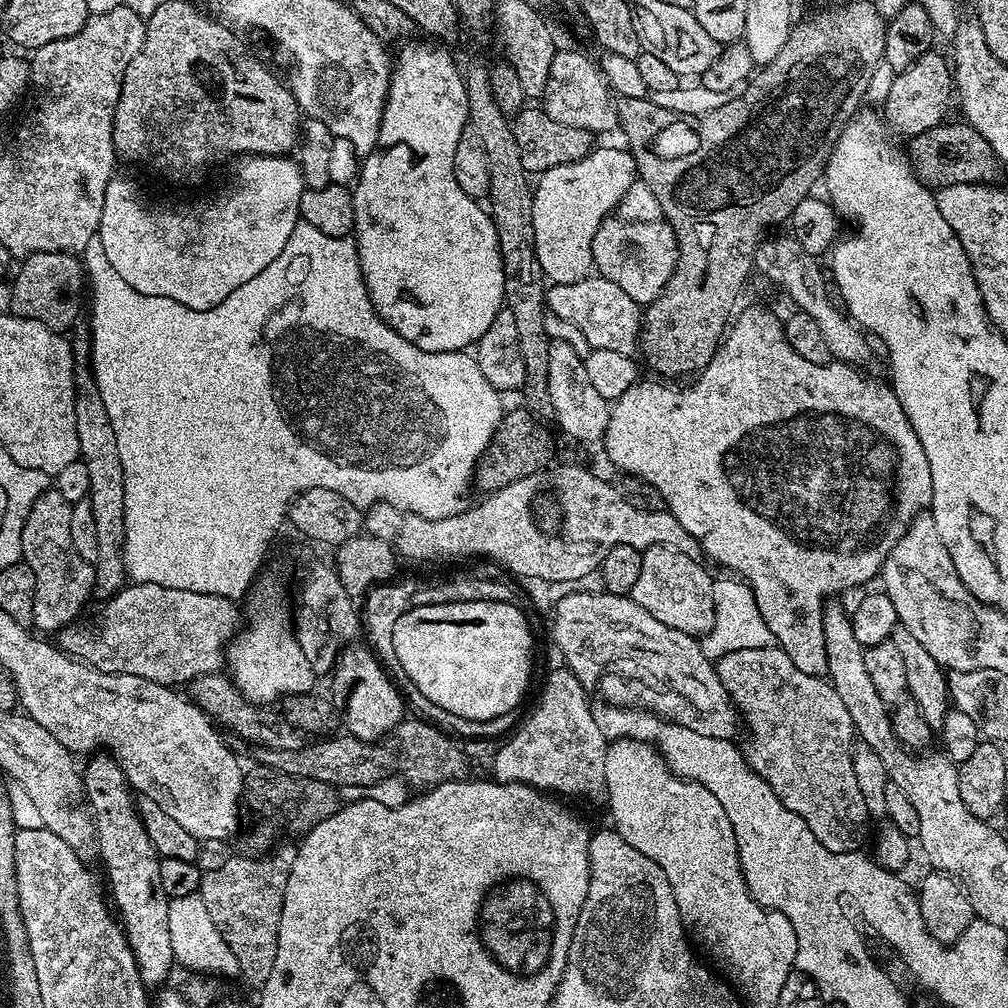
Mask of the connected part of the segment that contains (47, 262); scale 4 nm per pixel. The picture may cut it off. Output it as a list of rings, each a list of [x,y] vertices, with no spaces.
[[[39,252],[23,257],[21,264],[12,280],[11,315],[37,320],[54,332],[67,333],[67,328],[77,323],[80,299],[86,296],[86,269],[81,257],[71,252]]]

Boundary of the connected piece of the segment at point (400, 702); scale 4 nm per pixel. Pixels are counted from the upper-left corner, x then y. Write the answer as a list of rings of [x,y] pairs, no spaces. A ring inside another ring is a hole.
[[[345,647],[336,659],[335,671],[330,676],[330,704],[335,711],[336,708],[340,711],[338,720],[347,735],[359,740],[381,740],[405,719],[406,701],[392,677],[388,675],[385,665],[376,661],[375,654],[368,648],[356,647]]]

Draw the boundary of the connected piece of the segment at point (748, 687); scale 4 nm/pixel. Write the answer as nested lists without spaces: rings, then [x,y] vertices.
[[[778,646],[758,649],[734,649],[732,653],[726,653],[723,657],[717,659],[715,666],[722,686],[726,686],[726,694],[732,699],[732,704],[736,707],[739,719],[742,721],[743,727],[744,724],[748,727],[748,736],[752,739],[746,741],[744,745],[742,744],[744,760],[748,763],[748,767],[765,780],[770,786],[770,790],[774,790],[774,794],[784,803],[789,812],[798,814],[798,818],[802,818],[806,822],[806,826],[810,826],[810,830],[815,836],[824,836],[824,838],[820,838],[820,843],[825,846],[826,850],[830,850],[831,853],[859,851],[864,846],[862,844],[868,836],[870,817],[866,810],[866,798],[862,798],[862,790],[858,790],[858,774],[854,774],[852,753],[858,737],[854,722],[850,718],[850,710],[846,710],[842,698],[838,698],[838,694],[832,689],[831,683],[819,676],[802,674],[802,670],[798,670],[798,666],[794,666],[794,662],[790,662],[790,654],[786,654]]]

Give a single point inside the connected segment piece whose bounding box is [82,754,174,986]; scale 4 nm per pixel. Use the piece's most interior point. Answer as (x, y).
(129, 857)

